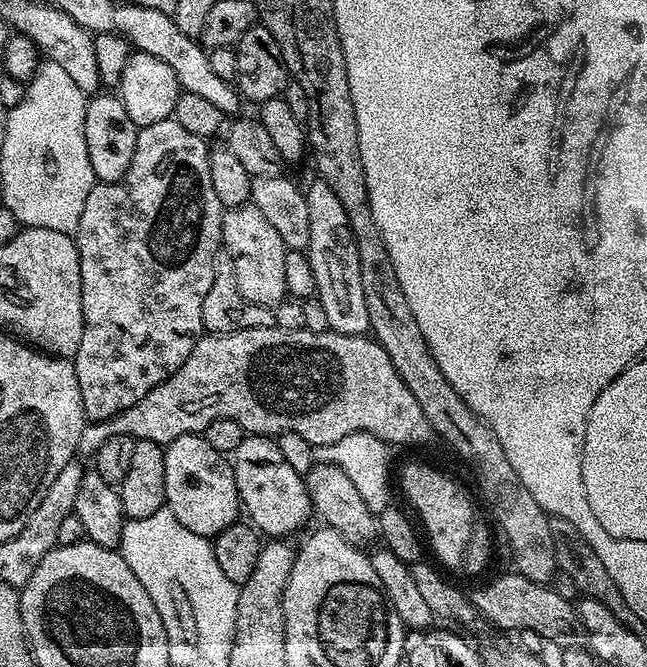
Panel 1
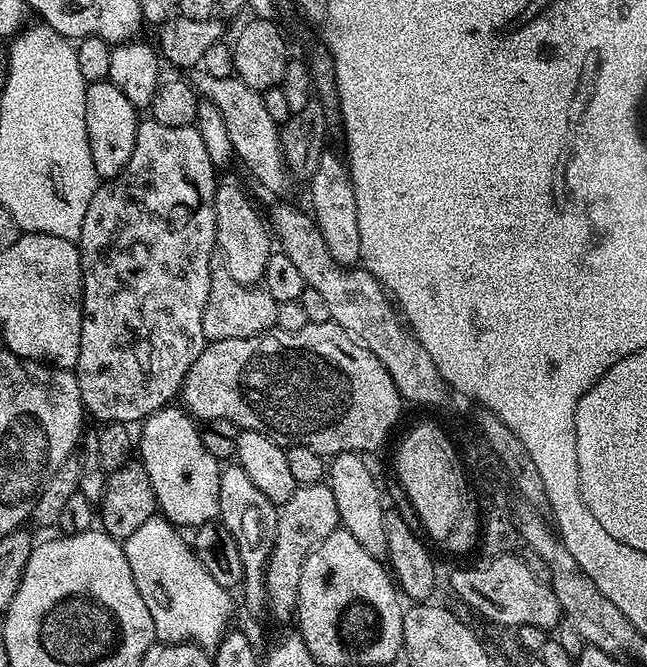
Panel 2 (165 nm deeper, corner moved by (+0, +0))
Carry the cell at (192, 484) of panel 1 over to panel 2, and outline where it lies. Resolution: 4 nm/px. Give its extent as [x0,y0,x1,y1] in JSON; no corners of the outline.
[138,407,221,526]

